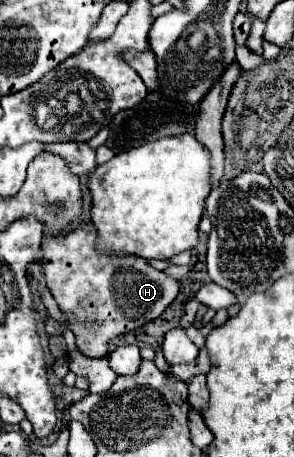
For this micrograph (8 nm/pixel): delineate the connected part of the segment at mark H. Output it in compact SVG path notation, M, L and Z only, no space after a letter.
M82 222L64 236L46 236L42 240L40 264L46 286L54 294L66 326L76 334L78 352L88 358L106 356L112 338L158 318L180 290L174 278L154 270L138 256L98 254L96 230L90 222Z

